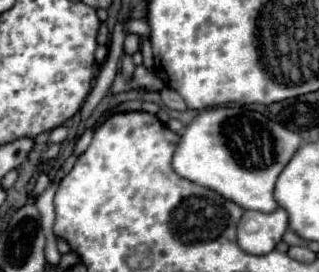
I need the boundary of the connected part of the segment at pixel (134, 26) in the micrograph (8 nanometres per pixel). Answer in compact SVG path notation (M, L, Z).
M145 18L141 20L129 20L127 26L125 26L127 32L133 32L133 34L139 34L141 38L149 38L149 24Z

